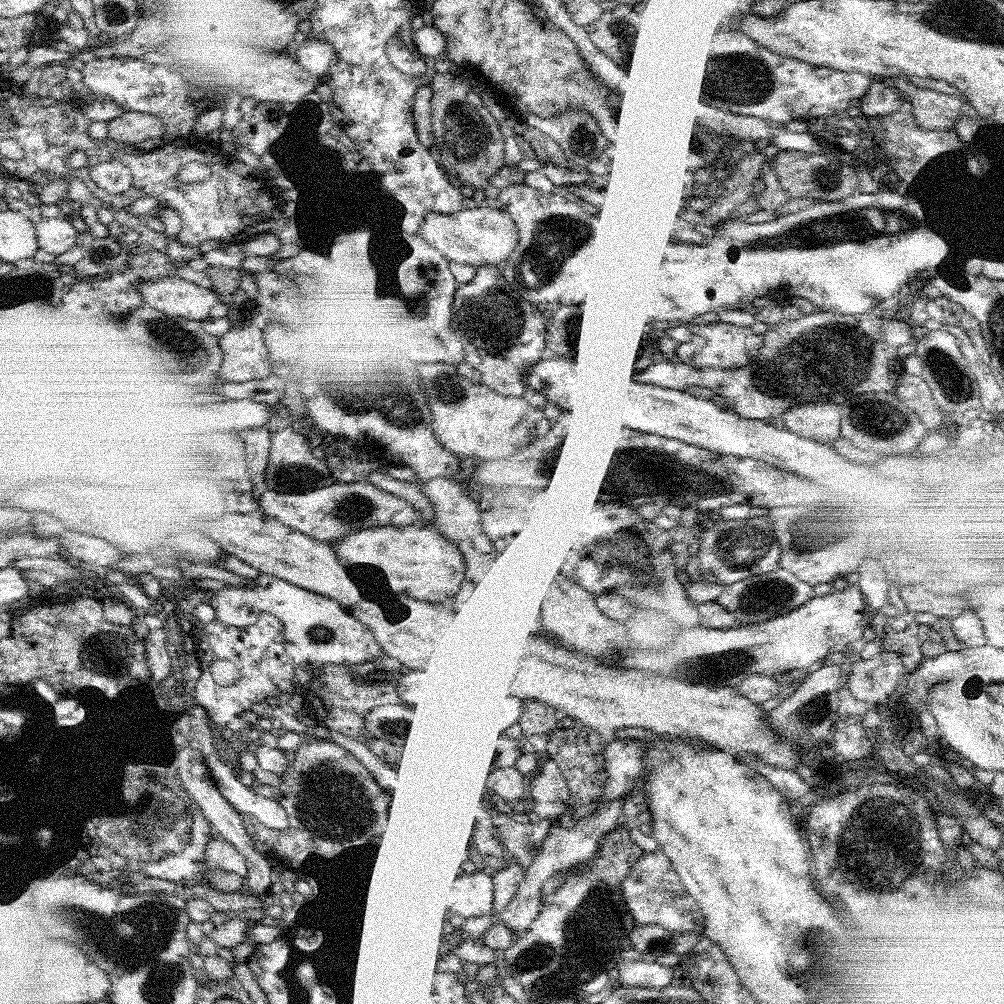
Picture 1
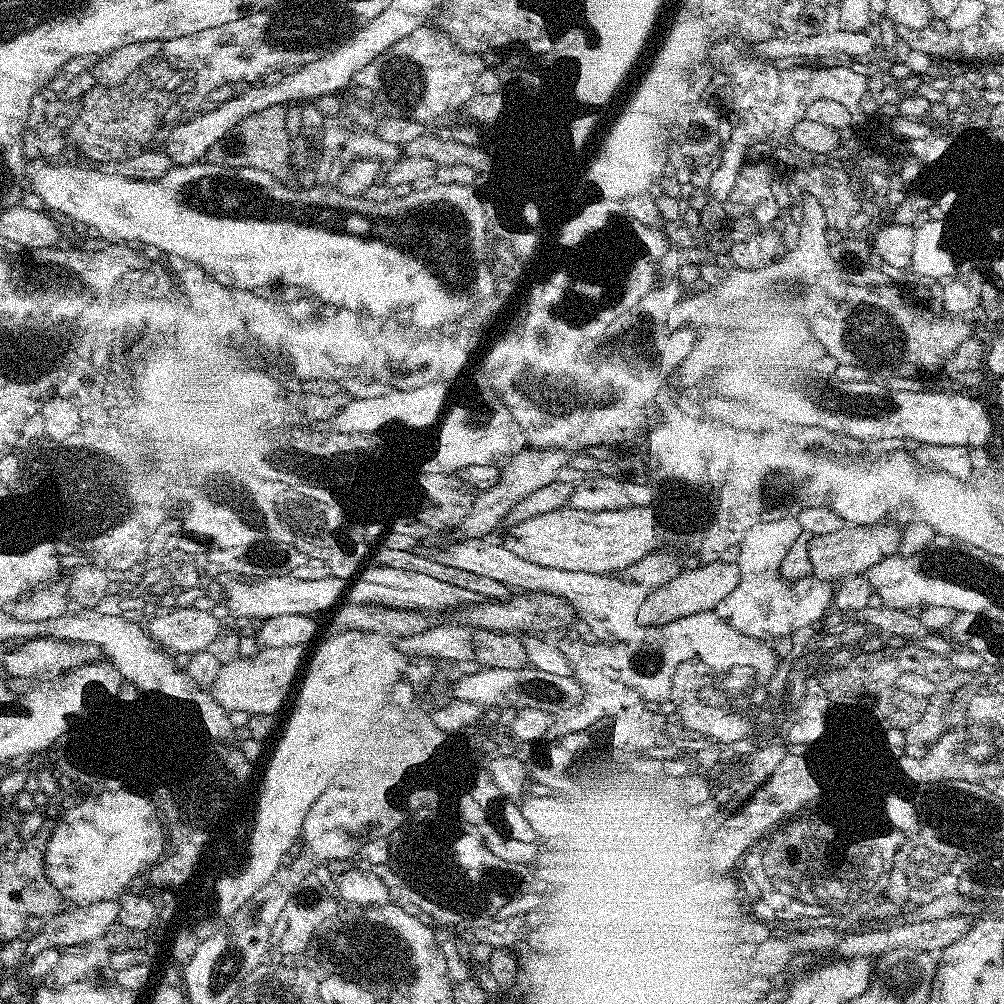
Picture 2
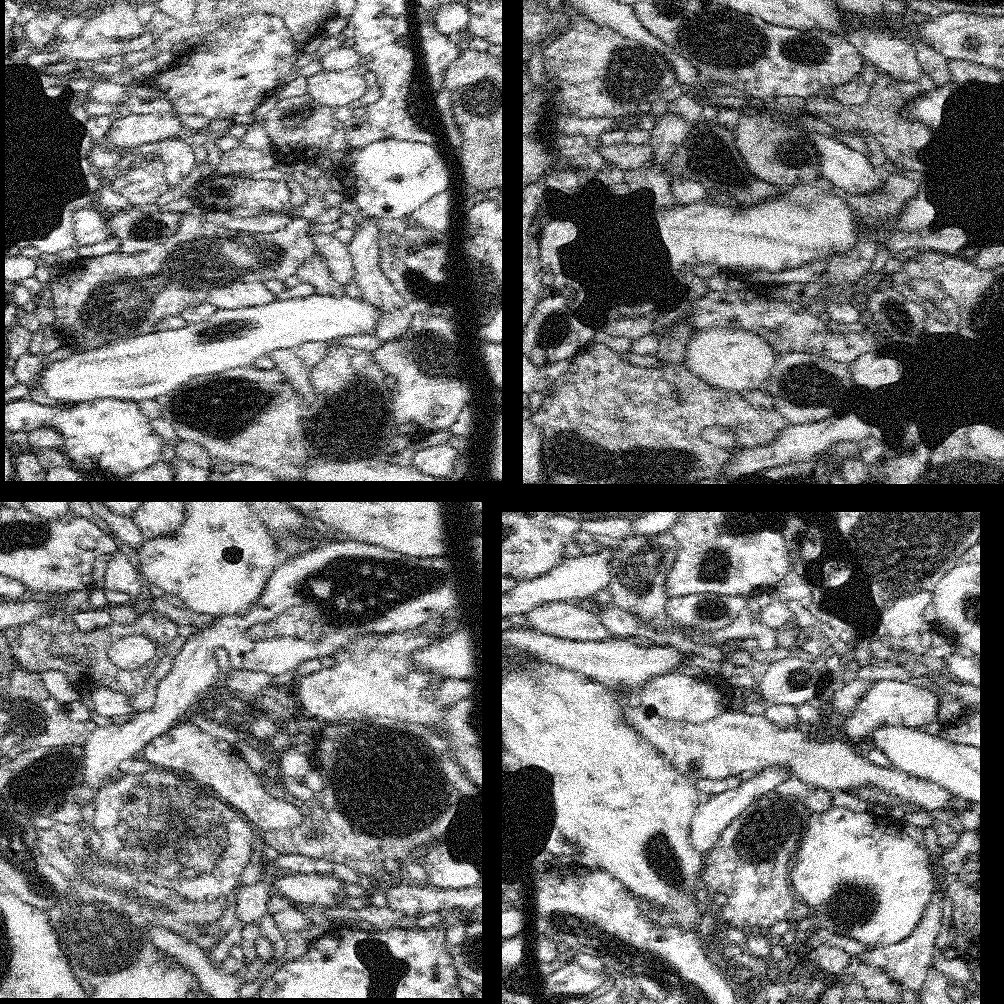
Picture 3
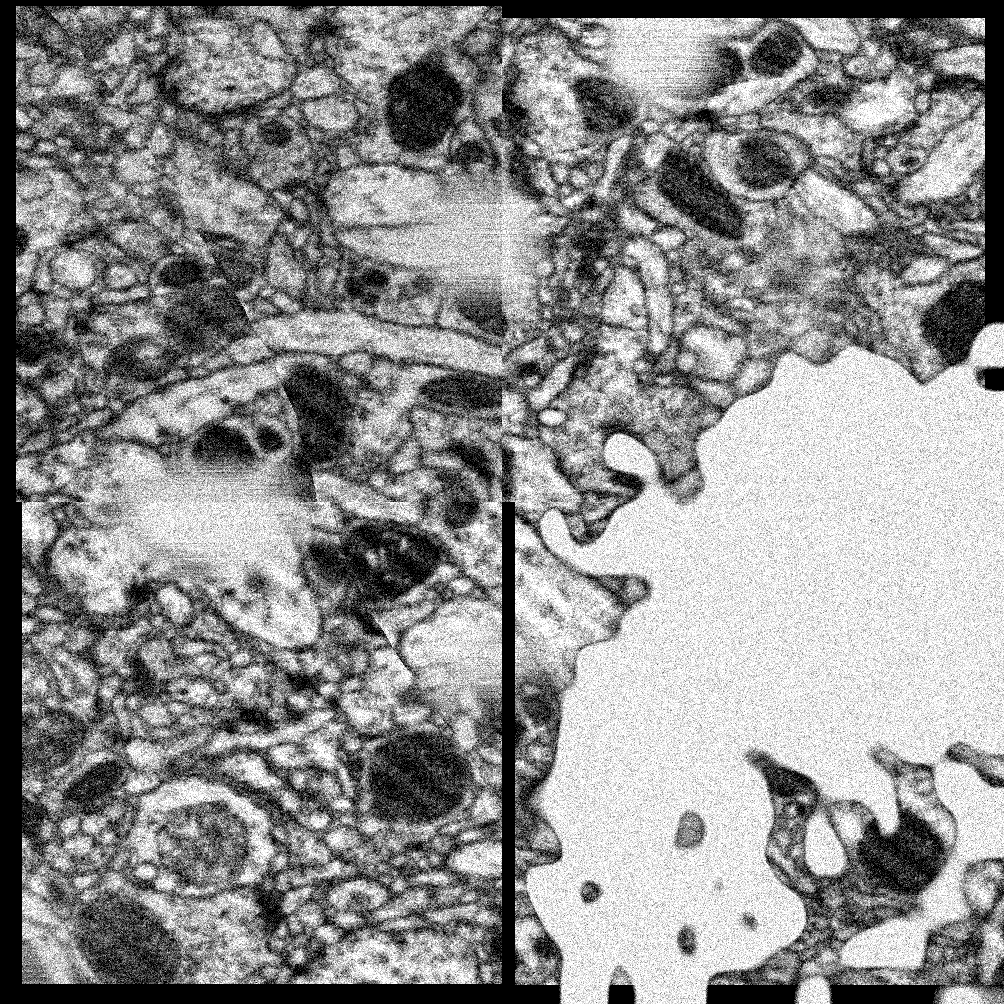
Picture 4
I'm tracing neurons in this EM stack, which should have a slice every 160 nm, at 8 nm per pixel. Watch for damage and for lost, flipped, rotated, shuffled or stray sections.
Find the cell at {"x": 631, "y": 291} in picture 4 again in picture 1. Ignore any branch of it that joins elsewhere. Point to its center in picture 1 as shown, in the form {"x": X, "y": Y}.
{"x": 724, "y": 345}

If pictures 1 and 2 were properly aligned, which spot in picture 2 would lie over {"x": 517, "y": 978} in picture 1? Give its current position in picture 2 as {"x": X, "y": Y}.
{"x": 502, "y": 889}

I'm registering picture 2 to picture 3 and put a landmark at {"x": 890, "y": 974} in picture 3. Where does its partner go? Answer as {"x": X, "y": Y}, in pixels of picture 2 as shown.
{"x": 76, "y": 952}

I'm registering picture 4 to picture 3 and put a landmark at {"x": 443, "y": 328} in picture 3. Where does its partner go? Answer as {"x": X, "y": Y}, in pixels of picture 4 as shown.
{"x": 403, "y": 351}

